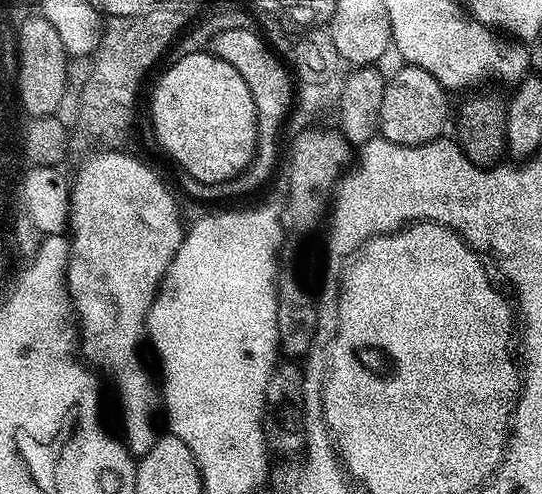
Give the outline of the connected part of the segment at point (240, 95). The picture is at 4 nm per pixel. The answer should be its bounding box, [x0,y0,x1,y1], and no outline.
[152,51,256,183]

